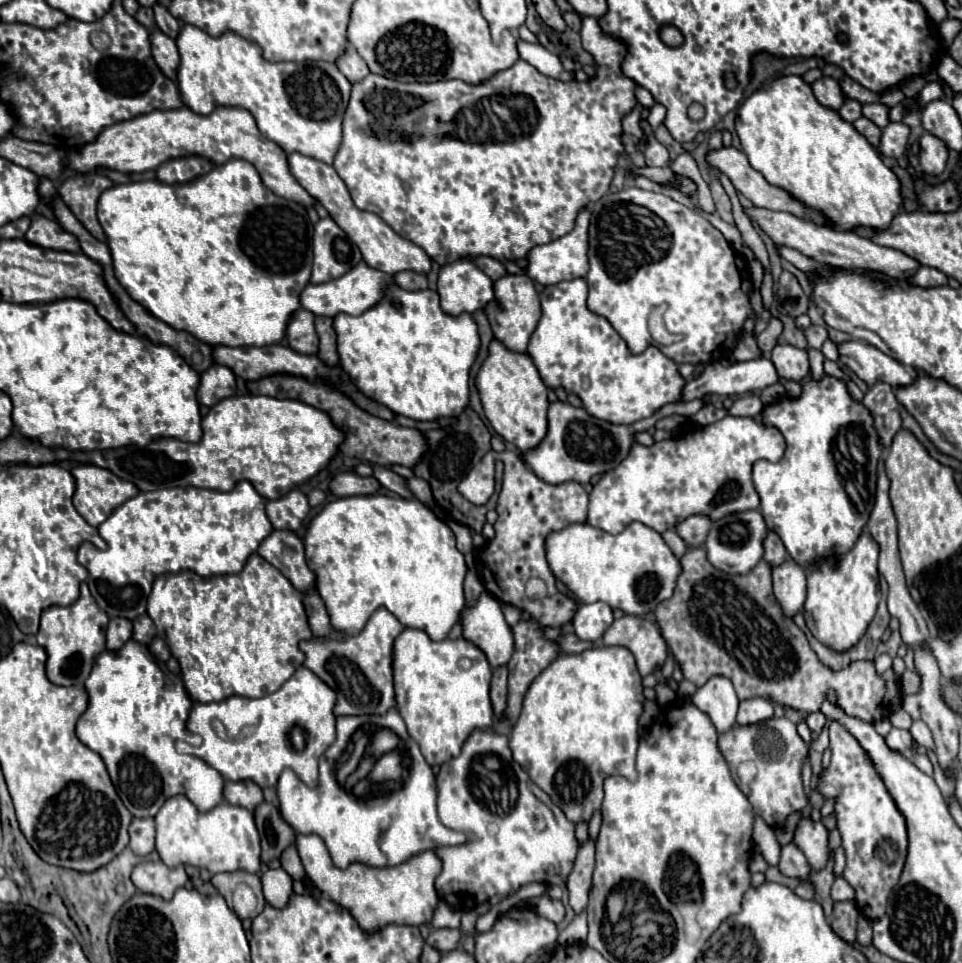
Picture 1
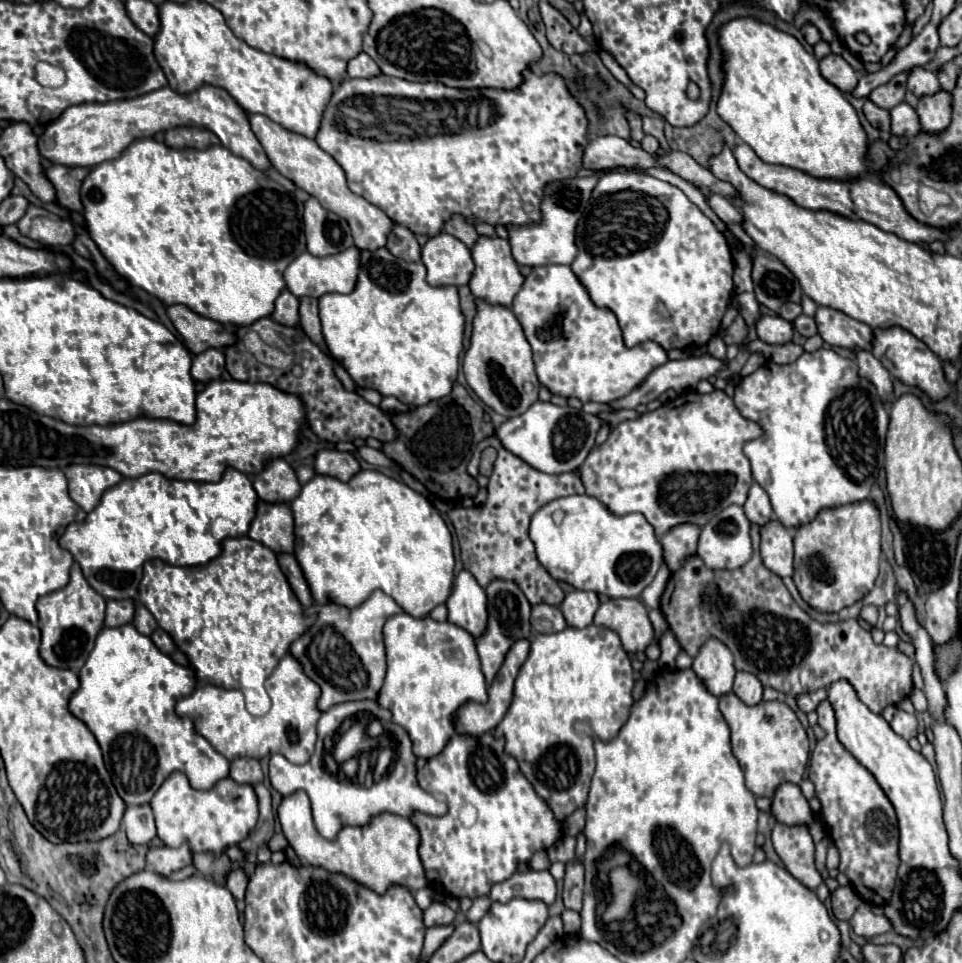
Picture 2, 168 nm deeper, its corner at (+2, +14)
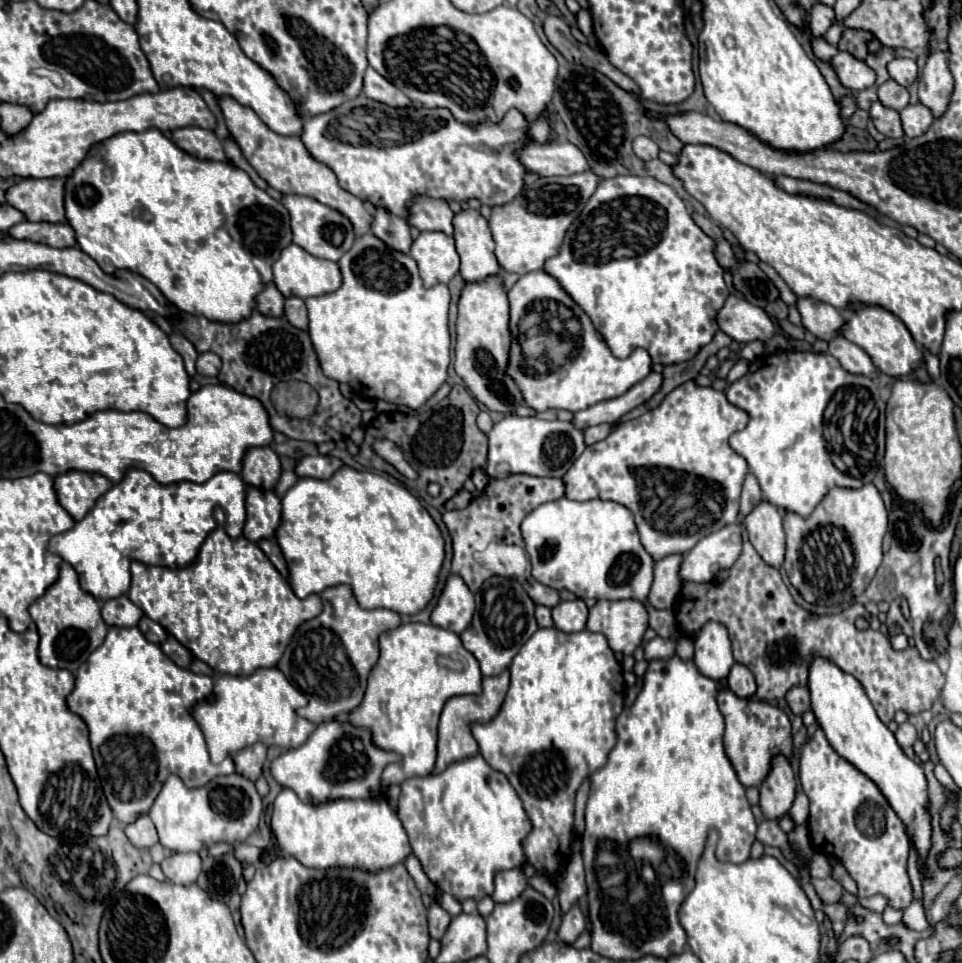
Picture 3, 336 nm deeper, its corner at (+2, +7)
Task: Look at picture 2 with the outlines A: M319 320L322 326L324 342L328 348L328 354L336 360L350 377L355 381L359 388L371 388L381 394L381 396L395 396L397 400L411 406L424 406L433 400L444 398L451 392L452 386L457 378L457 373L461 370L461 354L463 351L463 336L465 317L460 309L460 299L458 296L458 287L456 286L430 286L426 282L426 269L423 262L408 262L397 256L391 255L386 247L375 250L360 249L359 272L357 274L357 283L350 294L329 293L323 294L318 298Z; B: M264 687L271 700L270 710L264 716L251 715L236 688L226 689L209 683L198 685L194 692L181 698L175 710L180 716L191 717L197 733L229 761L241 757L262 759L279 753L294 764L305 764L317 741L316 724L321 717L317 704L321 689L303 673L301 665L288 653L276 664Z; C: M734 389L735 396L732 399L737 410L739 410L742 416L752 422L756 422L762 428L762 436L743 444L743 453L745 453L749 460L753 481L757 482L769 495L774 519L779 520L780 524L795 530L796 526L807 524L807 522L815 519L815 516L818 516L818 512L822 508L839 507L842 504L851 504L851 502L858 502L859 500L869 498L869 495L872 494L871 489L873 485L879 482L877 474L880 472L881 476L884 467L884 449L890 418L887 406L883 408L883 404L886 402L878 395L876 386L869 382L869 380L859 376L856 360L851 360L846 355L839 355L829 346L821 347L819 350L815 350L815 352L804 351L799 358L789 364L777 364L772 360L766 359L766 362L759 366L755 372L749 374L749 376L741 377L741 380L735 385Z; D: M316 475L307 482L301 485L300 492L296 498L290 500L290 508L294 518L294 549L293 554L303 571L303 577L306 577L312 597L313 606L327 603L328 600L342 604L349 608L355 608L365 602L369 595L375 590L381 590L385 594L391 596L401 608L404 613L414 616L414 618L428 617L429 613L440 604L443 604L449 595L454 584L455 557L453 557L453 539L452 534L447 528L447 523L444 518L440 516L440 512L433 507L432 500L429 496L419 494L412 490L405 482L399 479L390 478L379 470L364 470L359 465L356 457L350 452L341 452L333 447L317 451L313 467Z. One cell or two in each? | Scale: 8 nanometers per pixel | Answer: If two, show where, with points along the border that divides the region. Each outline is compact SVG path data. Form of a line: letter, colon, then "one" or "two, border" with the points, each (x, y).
A: one
B: one
C: one
D: two, border (361, 469), (346, 481), (342, 481), (332, 475), (316, 474)

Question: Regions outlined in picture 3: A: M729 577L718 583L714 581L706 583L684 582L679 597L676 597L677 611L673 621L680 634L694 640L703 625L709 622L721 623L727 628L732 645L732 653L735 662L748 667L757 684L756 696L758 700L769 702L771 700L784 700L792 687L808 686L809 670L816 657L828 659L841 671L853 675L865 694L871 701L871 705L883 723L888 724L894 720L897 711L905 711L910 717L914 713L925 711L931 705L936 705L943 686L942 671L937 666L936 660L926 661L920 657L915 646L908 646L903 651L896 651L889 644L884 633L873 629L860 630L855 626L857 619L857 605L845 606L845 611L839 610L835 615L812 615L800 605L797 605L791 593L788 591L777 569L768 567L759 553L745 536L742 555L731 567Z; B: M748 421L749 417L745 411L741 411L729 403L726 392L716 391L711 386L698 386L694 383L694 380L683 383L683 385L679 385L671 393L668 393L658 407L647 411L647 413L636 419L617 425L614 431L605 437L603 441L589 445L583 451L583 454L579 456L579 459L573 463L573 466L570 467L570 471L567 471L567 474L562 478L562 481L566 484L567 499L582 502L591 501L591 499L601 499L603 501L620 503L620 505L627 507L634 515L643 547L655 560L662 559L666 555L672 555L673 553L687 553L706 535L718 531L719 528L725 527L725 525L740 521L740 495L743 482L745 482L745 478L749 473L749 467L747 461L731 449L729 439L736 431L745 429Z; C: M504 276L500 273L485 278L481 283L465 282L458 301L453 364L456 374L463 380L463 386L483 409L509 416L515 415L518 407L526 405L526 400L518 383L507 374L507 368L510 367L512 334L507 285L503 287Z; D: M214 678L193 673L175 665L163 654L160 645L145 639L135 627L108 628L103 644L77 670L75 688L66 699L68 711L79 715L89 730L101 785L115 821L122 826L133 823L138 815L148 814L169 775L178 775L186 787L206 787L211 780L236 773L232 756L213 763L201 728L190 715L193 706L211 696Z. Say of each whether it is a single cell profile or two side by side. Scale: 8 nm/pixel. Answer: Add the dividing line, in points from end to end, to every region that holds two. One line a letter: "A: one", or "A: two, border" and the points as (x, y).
A: one
B: one
C: one
D: one

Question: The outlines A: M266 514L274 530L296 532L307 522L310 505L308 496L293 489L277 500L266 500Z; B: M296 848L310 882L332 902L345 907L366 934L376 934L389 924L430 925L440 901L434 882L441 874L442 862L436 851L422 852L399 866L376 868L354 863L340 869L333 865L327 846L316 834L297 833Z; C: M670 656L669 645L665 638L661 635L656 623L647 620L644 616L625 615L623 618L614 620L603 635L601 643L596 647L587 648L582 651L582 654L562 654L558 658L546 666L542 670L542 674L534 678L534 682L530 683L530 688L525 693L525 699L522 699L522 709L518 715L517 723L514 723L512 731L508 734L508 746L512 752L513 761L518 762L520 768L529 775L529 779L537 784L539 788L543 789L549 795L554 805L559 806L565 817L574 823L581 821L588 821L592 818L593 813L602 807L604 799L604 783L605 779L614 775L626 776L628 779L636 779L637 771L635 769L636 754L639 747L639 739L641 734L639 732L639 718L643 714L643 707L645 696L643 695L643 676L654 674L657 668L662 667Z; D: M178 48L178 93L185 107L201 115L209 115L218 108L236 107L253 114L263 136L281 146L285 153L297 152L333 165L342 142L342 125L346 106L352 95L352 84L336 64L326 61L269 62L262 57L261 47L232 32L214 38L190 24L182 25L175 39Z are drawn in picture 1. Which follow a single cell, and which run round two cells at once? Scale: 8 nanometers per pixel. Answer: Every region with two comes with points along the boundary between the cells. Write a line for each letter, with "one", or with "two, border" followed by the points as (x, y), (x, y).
A: one
B: one
C: two, border (599, 643), (624, 646), (632, 654), (636, 669), (642, 676)
D: one

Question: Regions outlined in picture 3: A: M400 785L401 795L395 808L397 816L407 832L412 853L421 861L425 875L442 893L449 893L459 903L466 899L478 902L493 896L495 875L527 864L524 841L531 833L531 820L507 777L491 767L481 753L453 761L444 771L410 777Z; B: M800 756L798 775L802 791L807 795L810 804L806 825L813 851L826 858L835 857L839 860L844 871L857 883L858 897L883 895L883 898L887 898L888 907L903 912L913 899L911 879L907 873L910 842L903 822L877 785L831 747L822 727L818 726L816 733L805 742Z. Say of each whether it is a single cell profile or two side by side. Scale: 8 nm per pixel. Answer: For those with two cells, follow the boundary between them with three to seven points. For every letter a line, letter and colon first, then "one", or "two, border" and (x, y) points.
A: one
B: one

